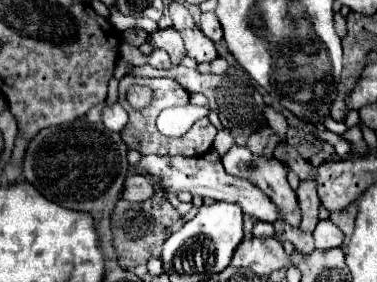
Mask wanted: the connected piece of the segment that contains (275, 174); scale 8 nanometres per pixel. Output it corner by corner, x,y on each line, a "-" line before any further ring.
234,144
222,158
222,166
228,174
242,176
254,182
276,204
278,218
286,222
286,216
296,210
296,192
286,180
286,168
276,158
254,158
246,146

